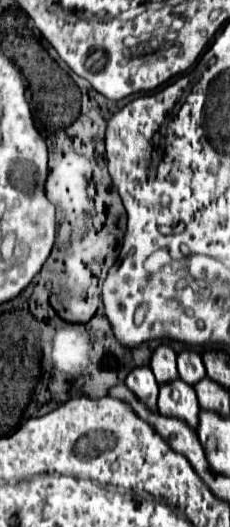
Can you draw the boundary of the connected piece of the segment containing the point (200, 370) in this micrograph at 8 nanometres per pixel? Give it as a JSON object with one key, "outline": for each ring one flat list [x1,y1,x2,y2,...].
{"outline":[[184,350,178,354,178,372,186,384,196,384,196,380,204,380,206,368,202,358,194,350]]}

